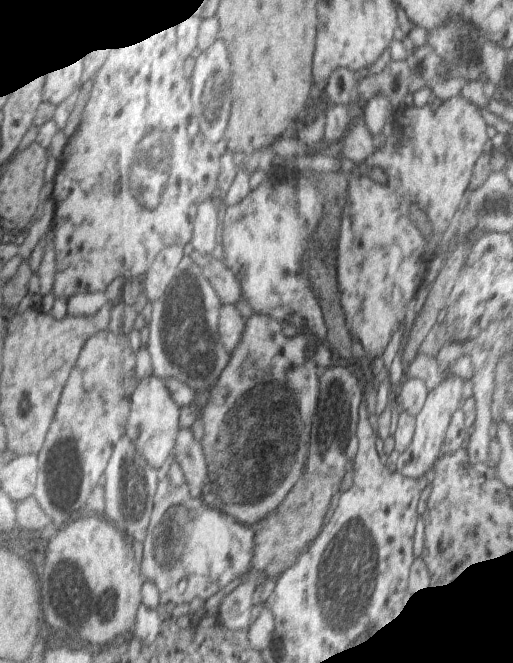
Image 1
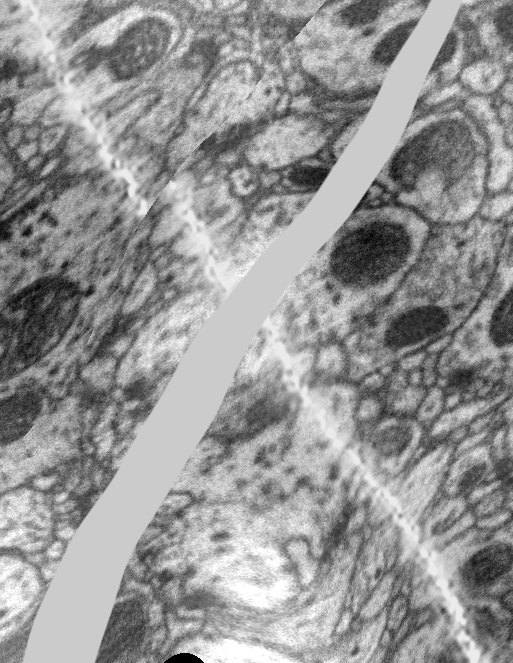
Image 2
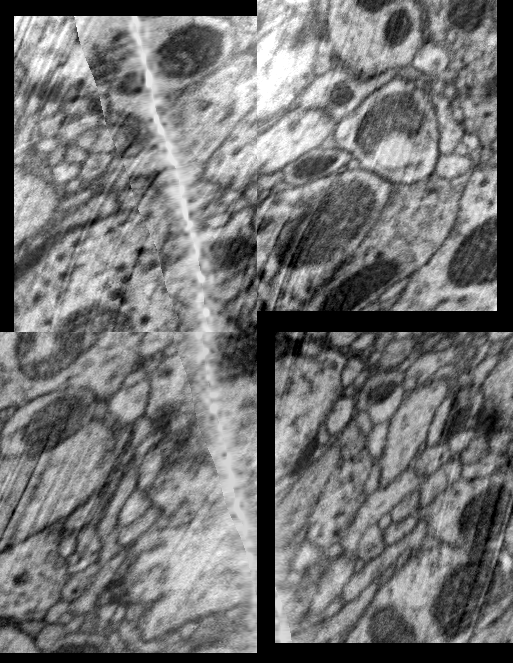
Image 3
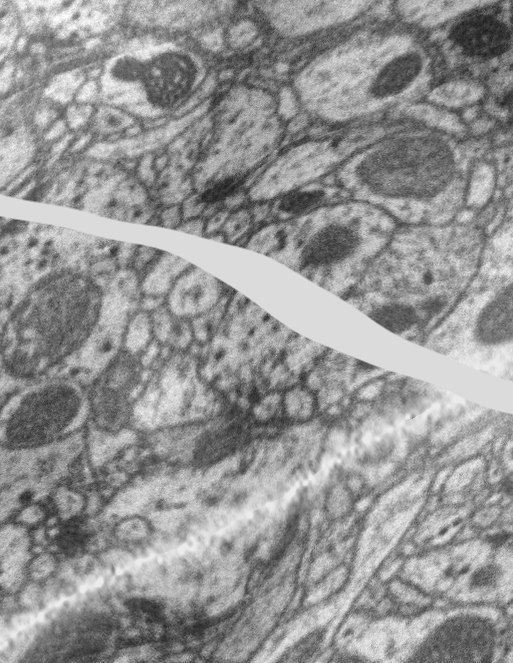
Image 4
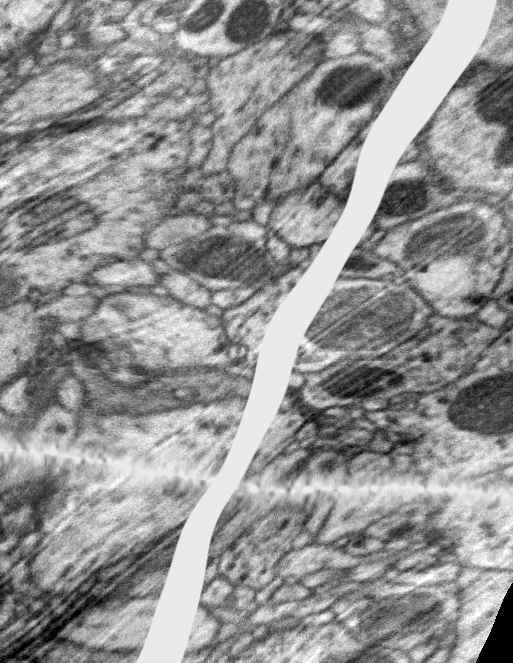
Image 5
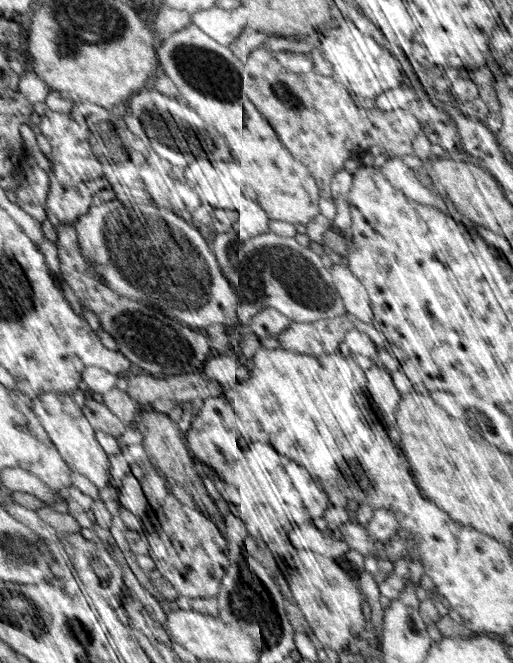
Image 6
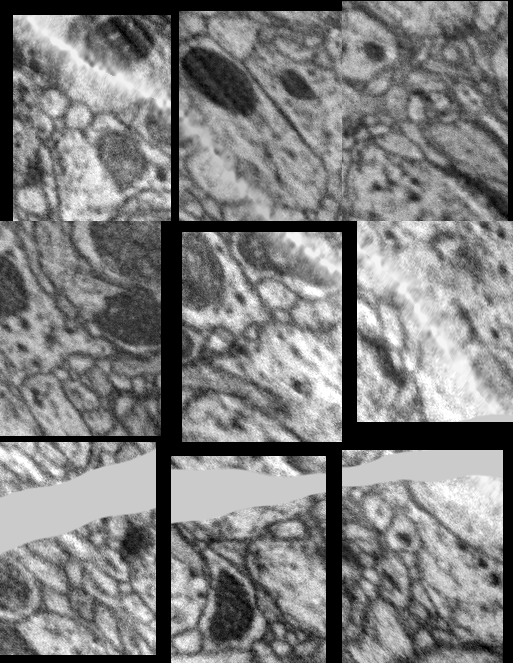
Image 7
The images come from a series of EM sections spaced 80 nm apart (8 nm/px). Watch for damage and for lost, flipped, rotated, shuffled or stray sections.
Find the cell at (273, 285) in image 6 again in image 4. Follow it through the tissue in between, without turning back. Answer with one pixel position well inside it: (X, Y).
(203, 286)

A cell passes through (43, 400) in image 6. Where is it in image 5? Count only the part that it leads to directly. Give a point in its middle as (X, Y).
(354, 510)

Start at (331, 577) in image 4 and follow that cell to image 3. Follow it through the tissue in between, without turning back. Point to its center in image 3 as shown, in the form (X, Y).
(384, 501)

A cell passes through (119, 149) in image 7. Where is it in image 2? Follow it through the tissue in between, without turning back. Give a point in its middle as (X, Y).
(440, 164)

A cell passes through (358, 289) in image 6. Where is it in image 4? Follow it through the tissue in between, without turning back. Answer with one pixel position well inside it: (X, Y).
(157, 280)

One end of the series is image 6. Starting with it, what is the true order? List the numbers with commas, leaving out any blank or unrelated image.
6, 7, 1, 5, 3, 2, 4

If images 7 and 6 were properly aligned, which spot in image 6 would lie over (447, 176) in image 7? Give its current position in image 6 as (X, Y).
(454, 223)

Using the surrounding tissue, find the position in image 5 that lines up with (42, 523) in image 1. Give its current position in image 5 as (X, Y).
(401, 57)

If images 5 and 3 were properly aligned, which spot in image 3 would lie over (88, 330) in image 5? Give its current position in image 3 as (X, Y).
(154, 410)

